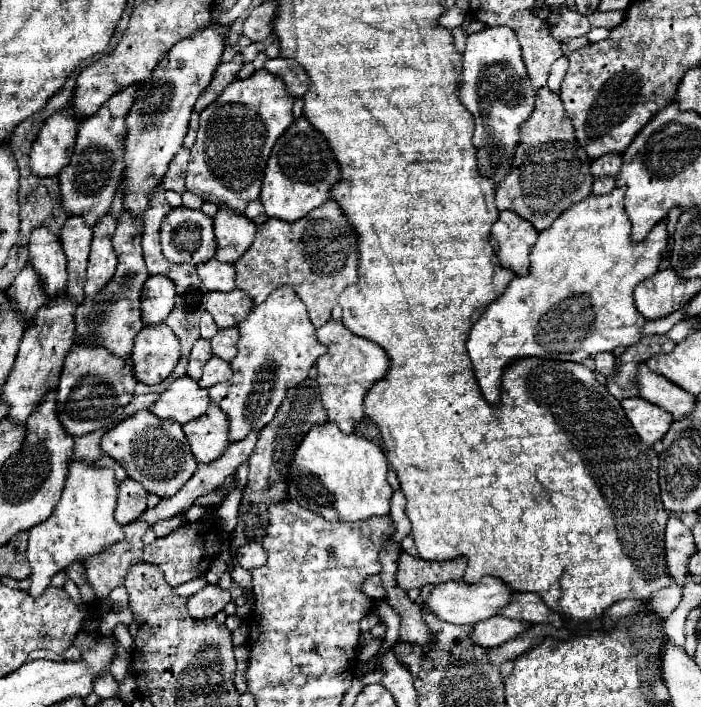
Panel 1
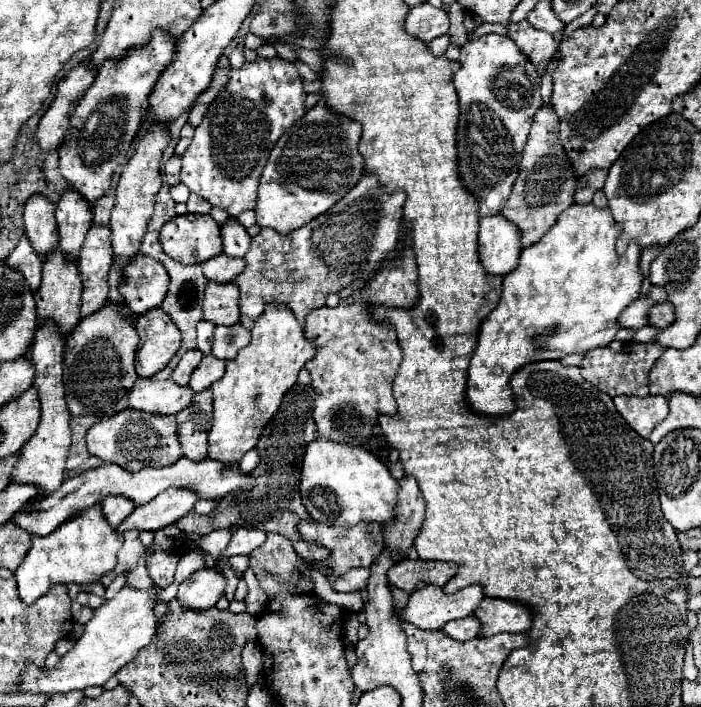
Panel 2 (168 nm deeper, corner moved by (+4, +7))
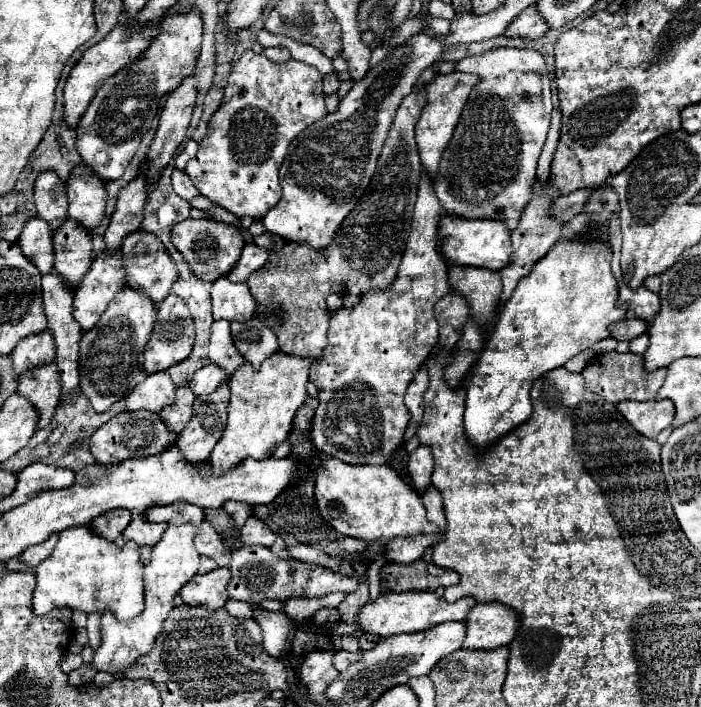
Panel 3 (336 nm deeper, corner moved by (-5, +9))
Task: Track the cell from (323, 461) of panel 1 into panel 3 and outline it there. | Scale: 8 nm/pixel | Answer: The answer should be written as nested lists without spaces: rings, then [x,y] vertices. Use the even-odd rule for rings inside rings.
[[[335,457],[323,459],[323,469],[319,469],[315,477],[315,501],[321,511],[321,517],[341,535],[357,537],[363,541],[381,539],[387,543],[389,537],[409,537],[417,533],[435,533],[437,527],[427,519],[423,499],[409,487],[387,463],[385,465],[351,465],[343,463]]]

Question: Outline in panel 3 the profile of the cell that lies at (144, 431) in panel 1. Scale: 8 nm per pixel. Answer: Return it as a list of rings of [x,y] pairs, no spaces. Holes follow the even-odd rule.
[[[135,411],[135,413],[119,413],[111,417],[103,427],[97,429],[91,437],[91,453],[97,463],[115,463],[135,457],[151,457],[167,451],[175,443],[175,435],[163,425],[163,419],[151,411]]]

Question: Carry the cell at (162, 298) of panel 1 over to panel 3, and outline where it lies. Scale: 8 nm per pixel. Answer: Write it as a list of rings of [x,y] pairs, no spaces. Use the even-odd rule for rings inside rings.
[[[137,229],[123,239],[121,251],[123,251],[123,267],[127,271],[127,287],[143,293],[153,303],[161,303],[171,293],[171,287],[177,281],[177,269],[169,257],[167,249],[159,241],[159,237],[147,233],[143,229]]]

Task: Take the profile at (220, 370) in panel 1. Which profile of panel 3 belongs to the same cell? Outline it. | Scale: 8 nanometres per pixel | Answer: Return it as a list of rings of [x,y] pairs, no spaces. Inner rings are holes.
[[[205,365],[203,369],[197,369],[191,377],[191,389],[197,397],[201,395],[209,395],[217,389],[219,383],[227,381],[227,373],[223,373],[223,369],[219,369],[219,365]]]

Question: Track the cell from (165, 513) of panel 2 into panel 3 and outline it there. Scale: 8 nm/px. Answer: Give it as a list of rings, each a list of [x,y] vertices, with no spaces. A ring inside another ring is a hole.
[[[137,515],[131,519],[127,529],[123,531],[117,545],[123,547],[127,541],[135,541],[137,545],[153,547],[159,541],[159,537],[165,533],[165,529],[167,529],[167,523],[151,523],[151,521],[147,521],[147,517]]]

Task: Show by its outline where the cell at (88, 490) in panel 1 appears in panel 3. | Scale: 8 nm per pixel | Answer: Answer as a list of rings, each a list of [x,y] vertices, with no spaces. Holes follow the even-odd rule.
[[[83,525],[79,529],[67,529],[59,533],[59,541],[53,553],[35,569],[35,579],[37,579],[33,591],[35,615],[45,615],[55,607],[71,607],[71,609],[81,609],[85,613],[109,609],[115,613],[117,619],[127,621],[143,611],[143,569],[141,569],[139,547],[129,541],[129,545],[119,549],[113,541],[103,541],[103,537],[91,533],[91,525]]]

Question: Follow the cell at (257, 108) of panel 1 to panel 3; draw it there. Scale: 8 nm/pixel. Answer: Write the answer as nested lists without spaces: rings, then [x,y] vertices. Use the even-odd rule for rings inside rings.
[[[245,51],[235,63],[233,73],[229,75],[223,103],[211,117],[209,131],[199,143],[197,155],[189,159],[185,173],[191,177],[199,193],[209,197],[213,203],[225,207],[237,217],[249,215],[253,219],[261,219],[281,199],[281,183],[277,169],[287,153],[291,139],[295,139],[307,125],[315,123],[317,119],[323,119],[325,115],[327,109],[323,103],[323,75],[315,67],[295,59],[289,59],[279,65],[269,61],[265,55]]]

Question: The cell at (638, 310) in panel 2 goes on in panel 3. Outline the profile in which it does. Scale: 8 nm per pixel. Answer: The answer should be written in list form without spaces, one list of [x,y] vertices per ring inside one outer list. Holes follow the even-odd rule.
[[[623,319],[615,325],[611,325],[611,337],[619,339],[619,341],[631,341],[635,337],[639,337],[641,333],[647,331],[647,323],[643,319]]]

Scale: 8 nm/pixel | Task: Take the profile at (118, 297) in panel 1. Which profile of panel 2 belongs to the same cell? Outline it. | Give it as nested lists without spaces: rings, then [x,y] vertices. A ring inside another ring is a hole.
[[[152,123],[148,133],[140,139],[132,159],[124,165],[118,187],[116,187],[116,205],[114,205],[114,215],[110,217],[110,231],[112,231],[112,249],[114,249],[114,263],[112,263],[112,271],[110,271],[110,293],[108,293],[108,301],[116,301],[122,303],[122,295],[118,291],[118,283],[120,283],[120,271],[122,265],[128,263],[132,259],[132,255],[138,253],[142,235],[146,231],[146,223],[150,219],[150,215],[154,213],[154,195],[160,191],[162,179],[160,179],[160,157],[164,153],[164,149],[170,143],[170,131],[164,123]]]

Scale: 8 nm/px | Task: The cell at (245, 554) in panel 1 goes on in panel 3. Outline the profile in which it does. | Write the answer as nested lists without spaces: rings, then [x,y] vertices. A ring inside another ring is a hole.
[[[249,517],[239,533],[241,533],[241,539],[243,539],[245,545],[265,545],[265,547],[271,547],[273,541],[277,539],[277,535],[263,521],[259,521],[255,517]]]

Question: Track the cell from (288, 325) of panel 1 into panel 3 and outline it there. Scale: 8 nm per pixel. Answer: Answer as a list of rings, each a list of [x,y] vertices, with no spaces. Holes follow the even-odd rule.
[[[279,351],[265,359],[259,371],[255,371],[249,361],[235,369],[235,373],[227,381],[231,389],[231,399],[227,407],[229,421],[209,457],[211,465],[217,471],[235,467],[245,457],[267,459],[277,449],[277,445],[287,439],[295,411],[307,399],[307,381],[311,365],[313,361],[307,357],[291,357]]]

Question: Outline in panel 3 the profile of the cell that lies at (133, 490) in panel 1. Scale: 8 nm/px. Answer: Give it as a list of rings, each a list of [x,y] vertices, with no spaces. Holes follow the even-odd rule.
[[[111,509],[111,513],[103,513],[103,517],[91,521],[91,527],[101,537],[115,541],[125,531],[129,521],[131,521],[131,513],[127,513],[127,509]]]

